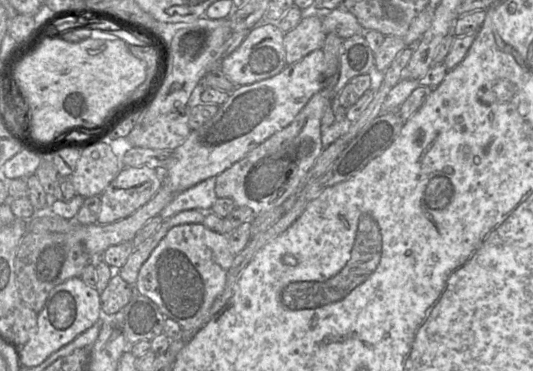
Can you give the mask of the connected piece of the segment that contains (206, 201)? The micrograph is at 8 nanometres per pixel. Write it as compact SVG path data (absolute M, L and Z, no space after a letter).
M211 177L178 193L159 215L163 219L169 219L184 210L211 211L217 200L215 186L216 177Z

